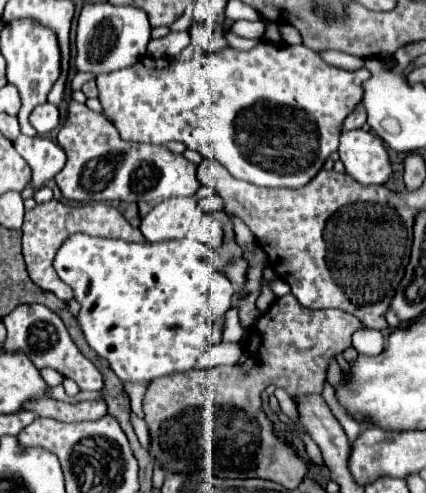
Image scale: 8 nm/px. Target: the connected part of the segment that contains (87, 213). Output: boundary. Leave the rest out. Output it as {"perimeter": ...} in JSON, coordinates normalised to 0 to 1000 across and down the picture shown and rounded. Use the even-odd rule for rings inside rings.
{"perimeter":[[[110,408],[96,416],[82,416],[73,428],[59,432],[59,452],[54,452],[54,521],[59,538],[68,550],[68,562],[82,578],[92,578],[106,590],[129,594],[138,606],[162,611],[171,602],[167,586],[134,562],[120,521],[129,521],[129,505],[148,493],[148,481],[162,481],[167,473],[214,473],[228,481],[270,481],[289,489],[340,489],[331,469],[322,460],[308,460],[293,440],[261,416],[246,412],[218,412],[218,416],[148,416],[138,408]]]}

